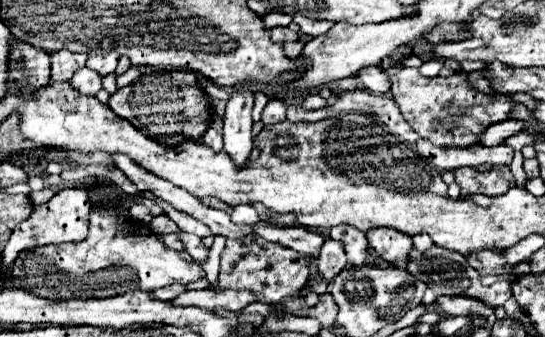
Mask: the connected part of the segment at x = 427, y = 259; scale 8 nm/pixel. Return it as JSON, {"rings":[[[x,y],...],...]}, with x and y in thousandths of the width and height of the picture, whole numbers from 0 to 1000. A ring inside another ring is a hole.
{"rings":[[[800,727],[789,733],[778,751],[756,739],[752,745],[752,786],[745,792],[745,804],[752,816],[760,816],[763,828],[774,828],[800,875],[848,875],[848,881],[884,887],[884,899],[892,899],[903,917],[925,905],[925,893],[939,881],[932,834],[910,834],[899,852],[884,846],[877,810],[859,786],[851,757],[840,757],[837,745],[826,745],[826,739],[815,739],[815,733],[800,733]]]}

